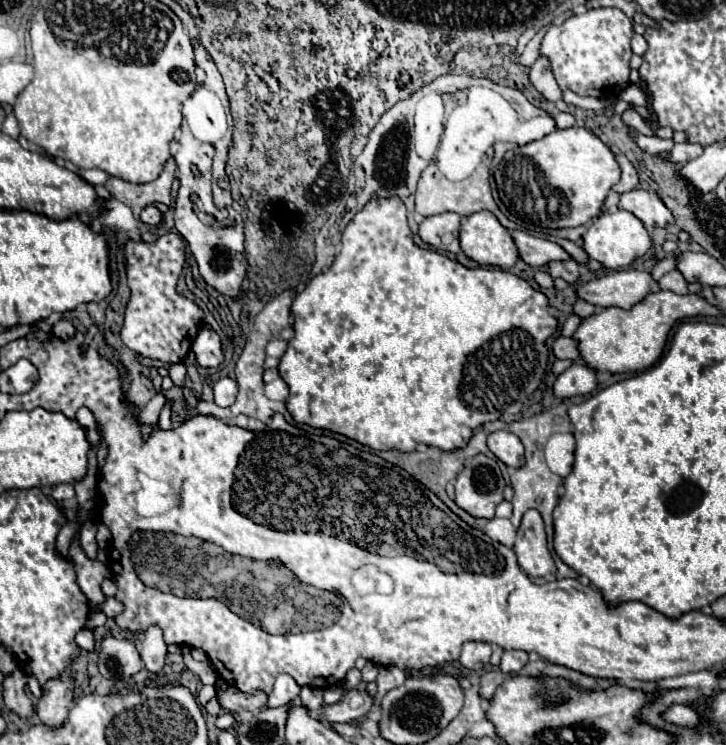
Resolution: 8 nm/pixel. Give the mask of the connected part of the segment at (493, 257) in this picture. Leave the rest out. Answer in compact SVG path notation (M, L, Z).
M475 212L461 222L461 250L467 258L481 266L497 266L509 270L519 254L507 228L491 212Z

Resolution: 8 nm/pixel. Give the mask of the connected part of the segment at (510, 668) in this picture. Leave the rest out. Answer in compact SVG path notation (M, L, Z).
M505 650L499 668L505 674L519 674L525 664L527 664L527 654L523 650Z

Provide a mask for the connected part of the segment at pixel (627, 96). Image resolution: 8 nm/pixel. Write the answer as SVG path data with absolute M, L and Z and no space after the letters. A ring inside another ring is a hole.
M635 84L625 88L625 92L621 92L619 98L625 100L625 102L631 102L631 104L637 104L637 106L645 106L647 104L647 94L643 92L643 88L639 88Z

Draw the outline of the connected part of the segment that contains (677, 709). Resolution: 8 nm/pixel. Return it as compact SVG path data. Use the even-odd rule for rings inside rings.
M671 706L667 712L665 712L665 720L673 722L673 724L679 724L679 726L697 726L697 712L693 710L693 706Z

